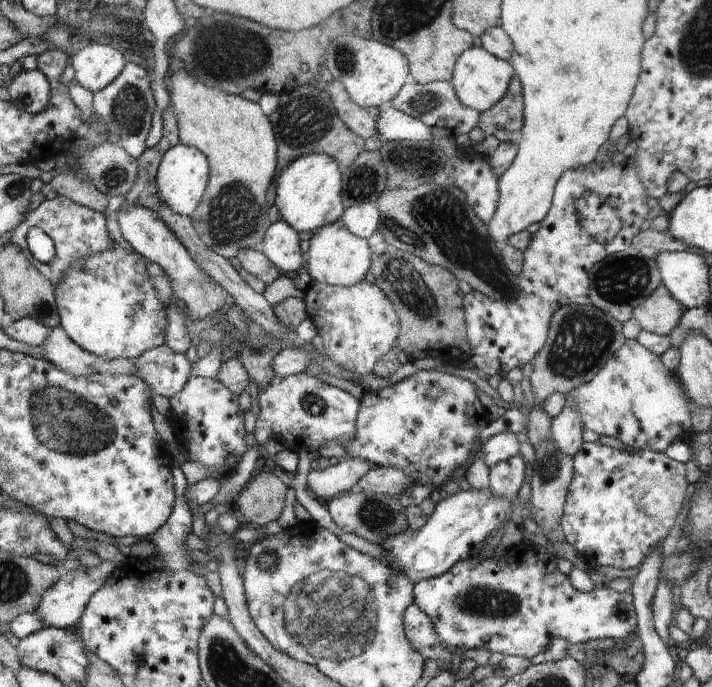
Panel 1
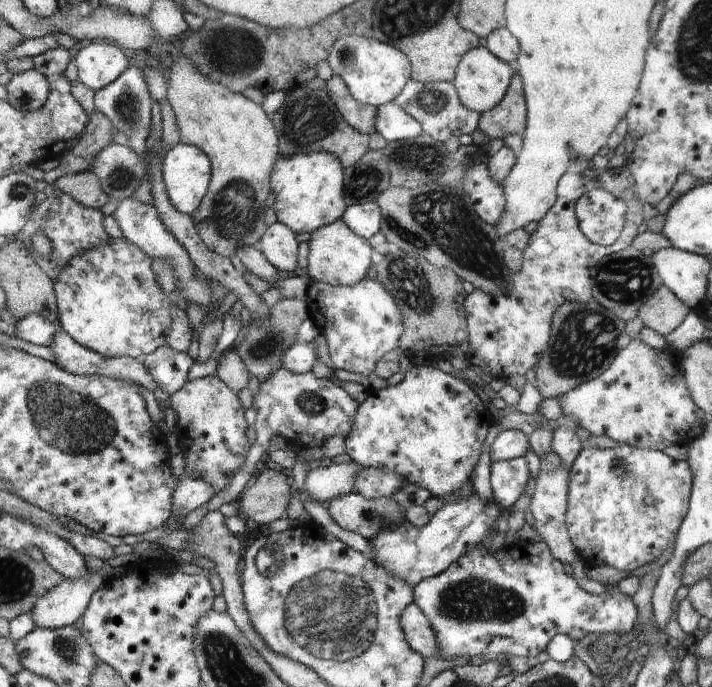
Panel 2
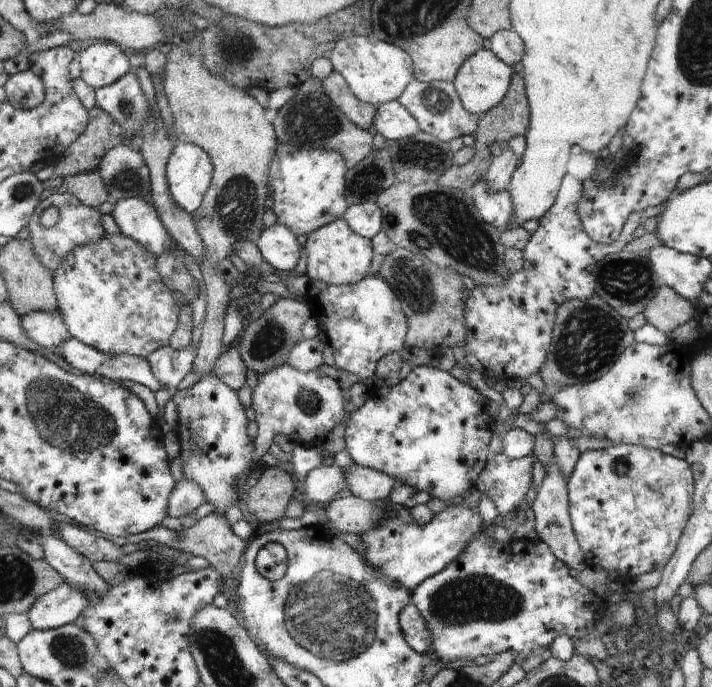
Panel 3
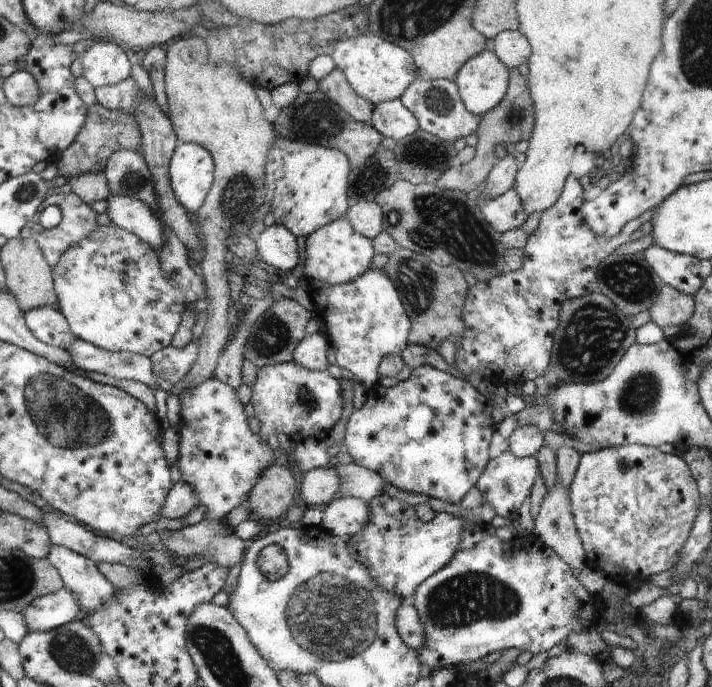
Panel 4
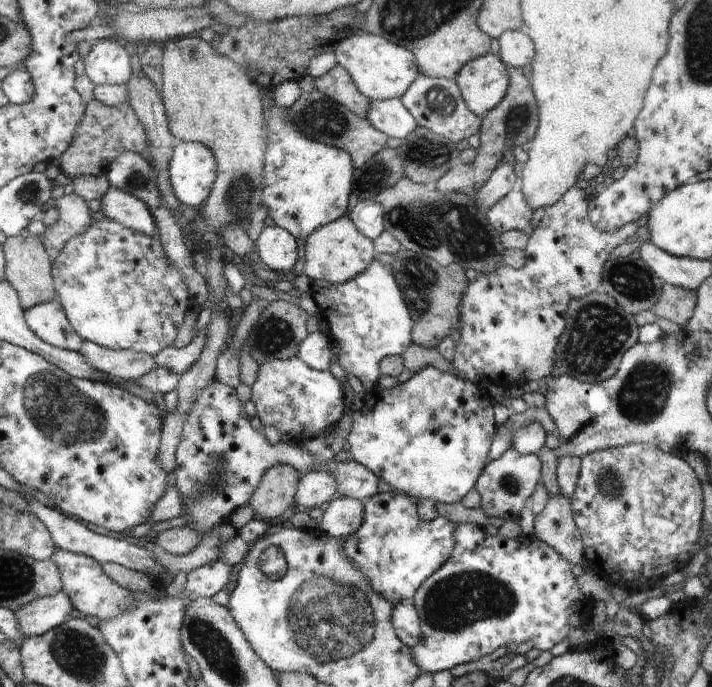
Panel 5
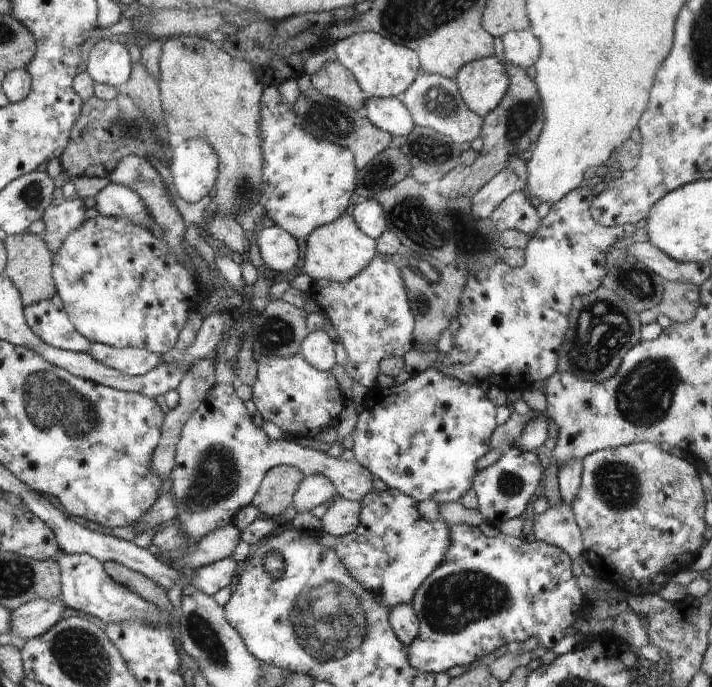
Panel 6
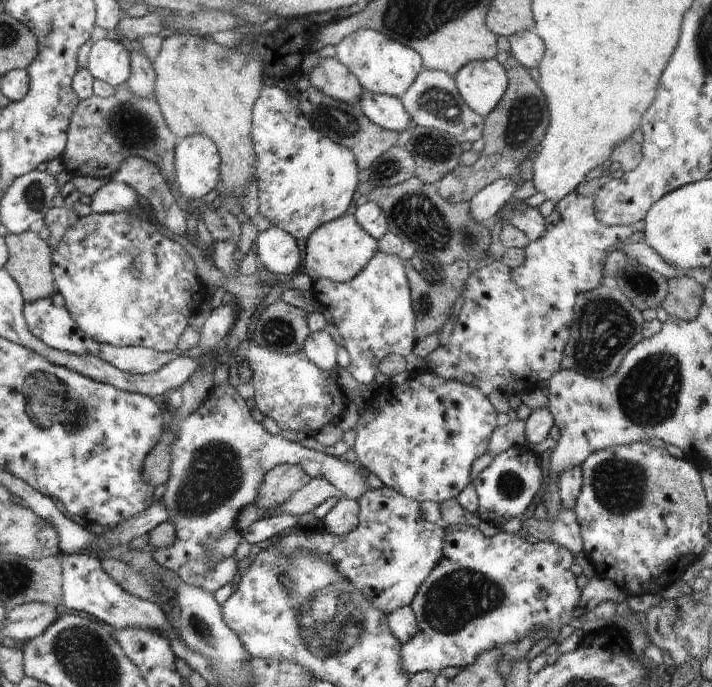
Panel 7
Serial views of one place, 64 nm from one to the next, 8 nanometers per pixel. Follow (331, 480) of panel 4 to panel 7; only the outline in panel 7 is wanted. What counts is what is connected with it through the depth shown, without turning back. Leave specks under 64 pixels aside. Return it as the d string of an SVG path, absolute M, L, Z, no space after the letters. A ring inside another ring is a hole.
M316 478L310 479L300 491L297 492L284 506L278 507L277 510L268 512L267 510L258 508L256 505L246 507L238 519L238 530L243 531L257 520L263 519L272 514L286 515L305 515L312 513L318 505L324 505L328 498L337 497L340 499L348 499L344 492L340 492L334 484L330 484L326 479Z

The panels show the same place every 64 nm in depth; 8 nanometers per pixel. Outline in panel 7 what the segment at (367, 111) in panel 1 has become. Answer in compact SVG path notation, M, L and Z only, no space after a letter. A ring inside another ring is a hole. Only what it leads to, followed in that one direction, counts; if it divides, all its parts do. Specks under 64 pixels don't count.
M336 58L320 60L308 73L308 78L315 89L346 103L356 105L362 96L363 88L357 76Z

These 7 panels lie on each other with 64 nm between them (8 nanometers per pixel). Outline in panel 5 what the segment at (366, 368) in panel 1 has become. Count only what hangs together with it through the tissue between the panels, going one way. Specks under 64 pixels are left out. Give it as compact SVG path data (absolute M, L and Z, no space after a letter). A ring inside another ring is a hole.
M376 260L357 279L346 283L334 285L326 281L311 281L308 293L320 310L319 317L329 326L331 341L336 342L340 347L338 364L347 374L356 376L366 391L373 391L374 386L381 378L380 362L388 356L401 356L408 349L408 346L413 344L411 340L412 318L410 318L410 312L406 308L400 286L394 278L393 269Z

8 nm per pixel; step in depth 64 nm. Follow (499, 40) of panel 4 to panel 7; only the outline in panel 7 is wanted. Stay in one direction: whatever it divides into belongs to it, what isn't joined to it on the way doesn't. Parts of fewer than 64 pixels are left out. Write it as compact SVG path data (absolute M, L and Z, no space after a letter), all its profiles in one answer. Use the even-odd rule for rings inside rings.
M533 31L517 32L508 37L511 55L526 68L536 68L545 56L545 41Z

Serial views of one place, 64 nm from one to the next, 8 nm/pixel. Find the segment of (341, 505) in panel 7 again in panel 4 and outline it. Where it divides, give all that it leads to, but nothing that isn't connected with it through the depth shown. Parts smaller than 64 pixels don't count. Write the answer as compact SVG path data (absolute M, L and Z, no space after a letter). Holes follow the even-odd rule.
M341 495L336 496L322 508L321 526L336 534L337 537L352 536L364 531L369 526L372 509L365 501Z

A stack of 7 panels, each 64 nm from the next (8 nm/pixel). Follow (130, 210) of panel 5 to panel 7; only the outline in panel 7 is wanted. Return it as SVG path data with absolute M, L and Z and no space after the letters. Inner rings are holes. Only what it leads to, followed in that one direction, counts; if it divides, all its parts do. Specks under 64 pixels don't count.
M111 180L92 197L90 205L96 213L117 213L135 207L138 198L137 192L131 186Z

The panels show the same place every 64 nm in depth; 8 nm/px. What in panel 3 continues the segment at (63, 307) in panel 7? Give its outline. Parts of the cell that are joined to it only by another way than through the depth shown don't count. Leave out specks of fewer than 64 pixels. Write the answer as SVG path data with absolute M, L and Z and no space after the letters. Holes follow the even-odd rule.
M60 310L33 312L23 317L23 324L29 335L43 347L60 347L74 337Z

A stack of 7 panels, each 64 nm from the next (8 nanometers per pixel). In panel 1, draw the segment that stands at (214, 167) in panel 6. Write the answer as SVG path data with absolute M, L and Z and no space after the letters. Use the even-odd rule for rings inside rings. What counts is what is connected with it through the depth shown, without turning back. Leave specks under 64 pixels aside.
M179 142L162 156L155 181L162 202L168 205L176 214L191 217L209 181L208 159L201 149L183 145Z

